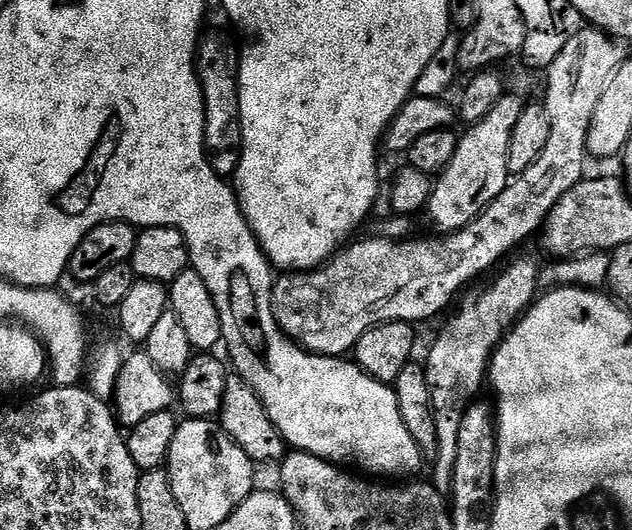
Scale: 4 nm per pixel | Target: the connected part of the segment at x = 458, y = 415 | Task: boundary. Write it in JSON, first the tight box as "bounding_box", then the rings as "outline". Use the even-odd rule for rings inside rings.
{"bounding_box":[424,256,540,494],"outline":[[[515,256],[510,266],[483,291],[479,297],[470,297],[458,310],[449,314],[450,322],[434,341],[430,354],[424,358],[428,375],[428,391],[432,391],[432,411],[436,419],[438,455],[433,458],[436,491],[449,494],[452,475],[456,471],[456,451],[460,439],[460,423],[469,411],[474,397],[487,384],[490,360],[503,337],[522,319],[523,313],[534,304],[540,293],[538,274],[540,265],[530,257]]]}

